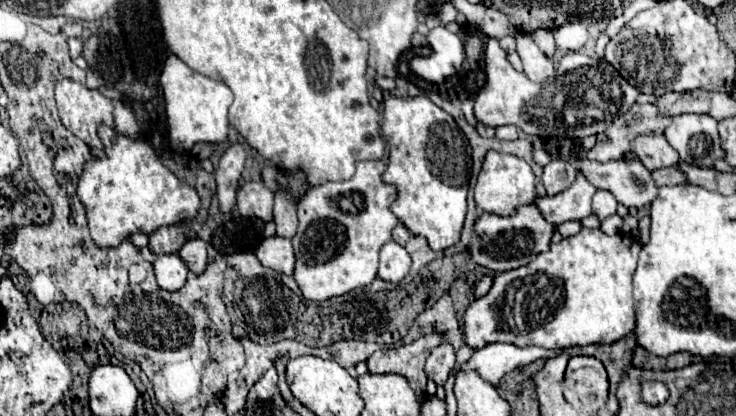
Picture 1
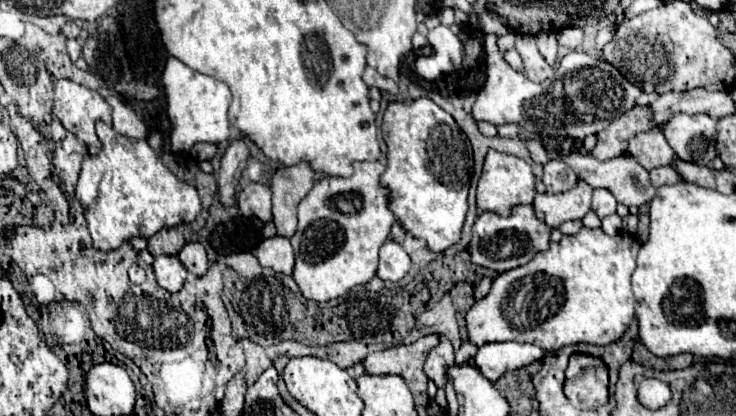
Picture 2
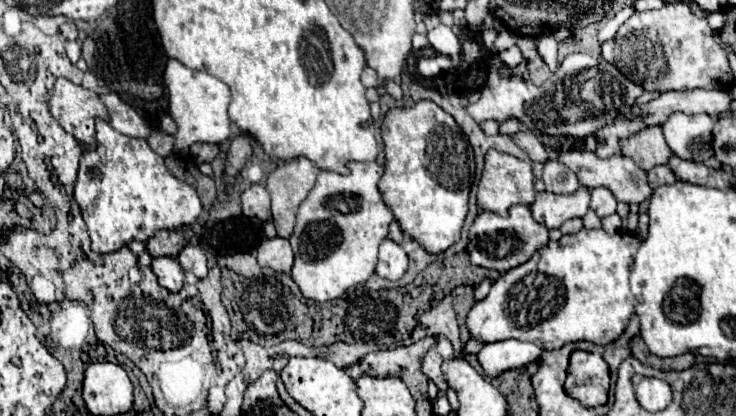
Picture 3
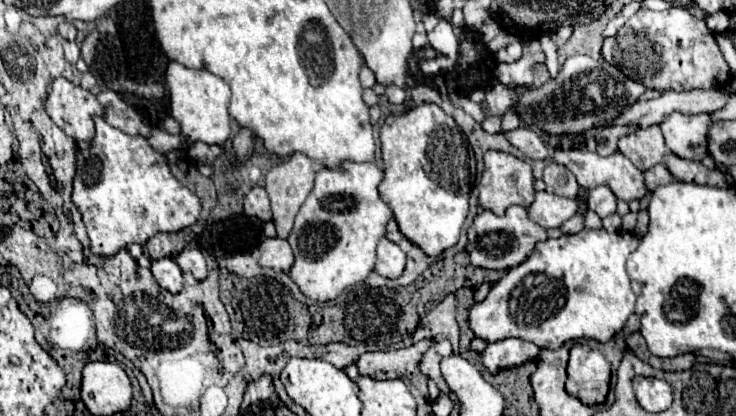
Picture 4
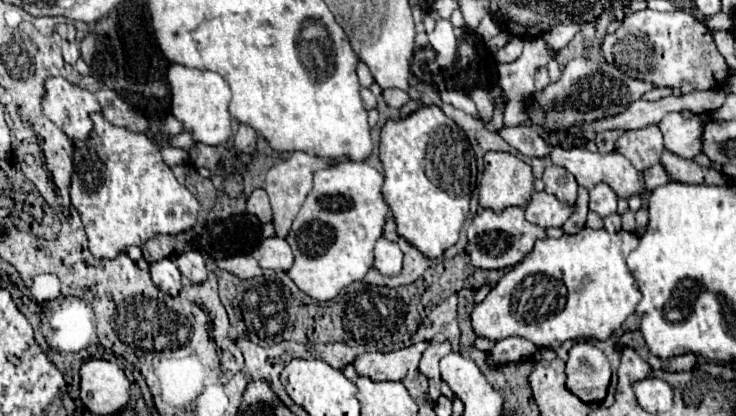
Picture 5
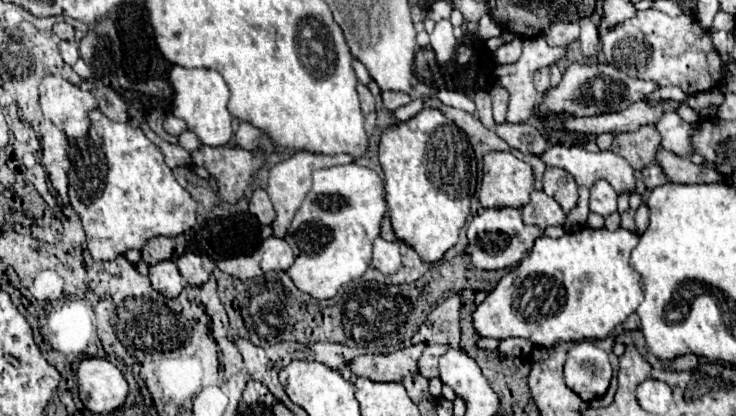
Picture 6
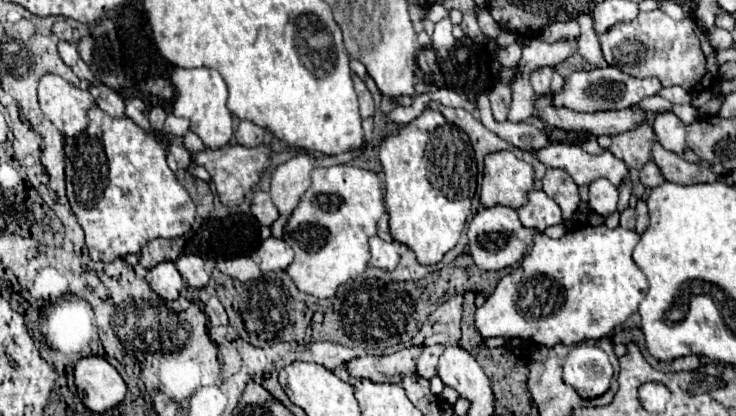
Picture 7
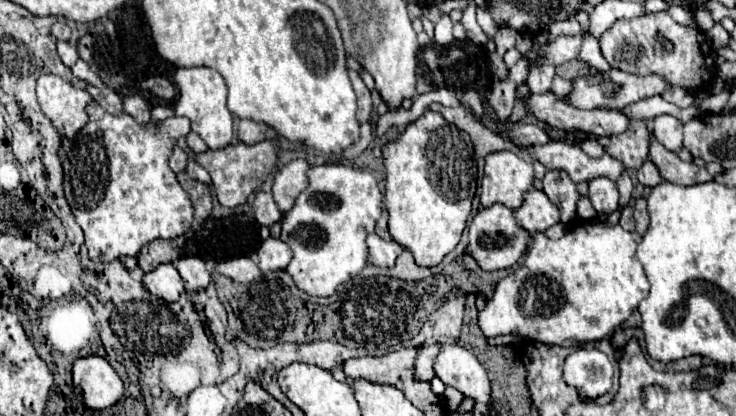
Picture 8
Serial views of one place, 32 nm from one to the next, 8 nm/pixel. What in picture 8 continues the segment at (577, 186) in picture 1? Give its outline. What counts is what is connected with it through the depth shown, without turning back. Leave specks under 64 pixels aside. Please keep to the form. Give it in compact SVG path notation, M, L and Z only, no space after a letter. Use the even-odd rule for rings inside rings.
M530 190L526 194L526 202L514 210L518 224L530 234L544 232L546 228L560 222L560 210L548 200L542 190Z

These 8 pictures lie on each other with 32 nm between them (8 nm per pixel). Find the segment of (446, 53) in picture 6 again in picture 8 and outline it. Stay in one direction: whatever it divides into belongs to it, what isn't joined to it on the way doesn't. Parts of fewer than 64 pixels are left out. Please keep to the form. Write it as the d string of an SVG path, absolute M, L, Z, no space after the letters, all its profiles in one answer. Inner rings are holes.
M442 16L442 20L436 24L434 44L438 44L438 46L450 46L452 42L454 42L454 36L452 36L452 20L450 20L450 16Z

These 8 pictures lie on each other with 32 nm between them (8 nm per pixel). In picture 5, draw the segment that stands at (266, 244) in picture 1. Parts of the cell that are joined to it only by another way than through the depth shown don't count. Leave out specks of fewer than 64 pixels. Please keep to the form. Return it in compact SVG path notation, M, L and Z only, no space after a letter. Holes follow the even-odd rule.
M266 238L260 244L260 266L270 270L284 270L288 272L294 262L294 254L286 240L282 238Z

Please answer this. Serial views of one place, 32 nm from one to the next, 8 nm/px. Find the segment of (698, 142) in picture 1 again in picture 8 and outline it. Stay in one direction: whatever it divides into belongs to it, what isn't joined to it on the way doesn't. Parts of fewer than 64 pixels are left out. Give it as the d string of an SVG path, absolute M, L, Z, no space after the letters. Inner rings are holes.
M656 116L652 122L652 132L656 136L656 140L672 150L672 152L680 152L682 150L682 122L674 116Z

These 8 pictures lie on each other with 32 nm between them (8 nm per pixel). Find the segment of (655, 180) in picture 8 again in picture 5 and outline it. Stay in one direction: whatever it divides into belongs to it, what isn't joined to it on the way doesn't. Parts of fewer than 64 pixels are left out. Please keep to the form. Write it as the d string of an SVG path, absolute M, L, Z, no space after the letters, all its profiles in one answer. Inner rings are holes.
M656 164L656 166L648 168L648 170L644 170L644 184L646 184L648 190L654 190L654 188L658 188L662 184L668 184L668 182L670 182L670 176L664 170L662 164Z

